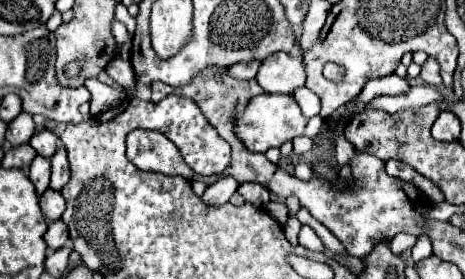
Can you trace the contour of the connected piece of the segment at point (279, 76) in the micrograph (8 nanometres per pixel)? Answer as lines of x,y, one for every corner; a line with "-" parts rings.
275,52
263,60
255,80
265,92
293,94
297,88
305,86
305,76
307,72
301,56

